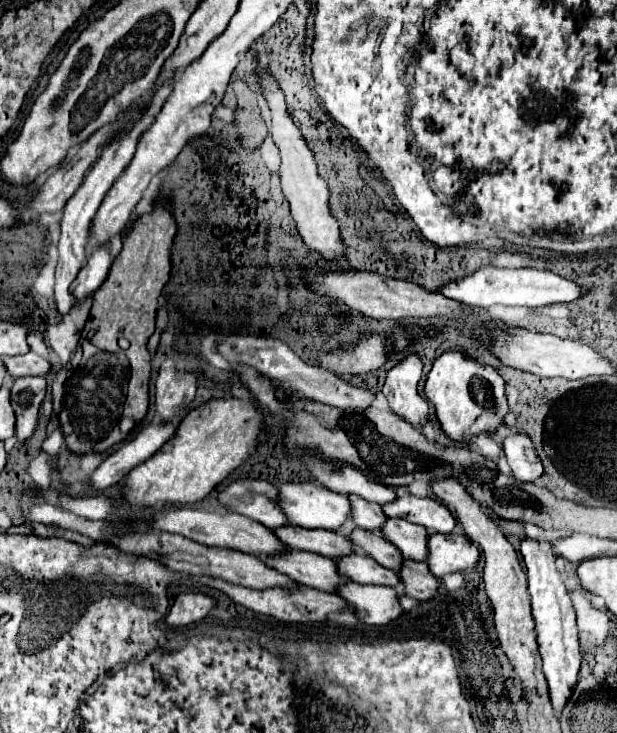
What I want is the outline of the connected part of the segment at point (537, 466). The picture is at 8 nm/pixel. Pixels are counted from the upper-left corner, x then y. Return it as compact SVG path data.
M513 434L505 440L507 462L513 470L513 478L519 482L535 482L545 474L545 468L535 452L535 446L525 434Z

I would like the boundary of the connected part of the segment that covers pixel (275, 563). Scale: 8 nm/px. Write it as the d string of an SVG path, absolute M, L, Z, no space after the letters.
M287 552L281 556L267 558L267 564L277 568L279 572L287 574L299 584L323 590L323 592L335 592L339 584L347 584L349 580L339 574L337 562L333 558L323 558L321 554L311 554L311 552Z

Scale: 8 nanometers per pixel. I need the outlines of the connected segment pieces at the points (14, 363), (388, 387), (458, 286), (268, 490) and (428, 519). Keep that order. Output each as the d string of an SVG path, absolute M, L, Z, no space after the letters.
M27 352L23 356L11 356L3 358L3 364L7 368L7 374L13 378L23 378L23 376L45 376L51 370L51 364L37 356L35 352Z
M415 352L403 354L403 358L387 372L381 394L387 398L389 408L403 416L413 426L427 422L427 402L417 394L417 382L423 374L421 356Z
M481 268L471 276L465 276L457 282L449 282L447 286L439 288L441 294L445 294L447 298L455 298L459 302L465 302L473 308L489 308L495 304L501 306L527 306L527 308L535 308L535 306L545 306L545 304L555 304L555 302L571 302L575 298L579 298L585 290L579 288L577 284L547 272L547 270L537 270L537 268Z
M239 480L229 484L221 494L219 502L229 506L233 512L253 518L267 528L283 526L287 514L279 510L279 490L265 480Z
M401 496L395 502L385 504L383 512L389 518L405 518L413 524L425 526L429 532L439 532L439 534L451 534L457 526L447 506L435 498Z

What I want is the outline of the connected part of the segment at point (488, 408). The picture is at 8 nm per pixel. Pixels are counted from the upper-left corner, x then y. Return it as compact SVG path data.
M445 352L435 362L425 382L425 396L435 406L441 430L455 442L469 444L479 434L491 434L505 424L509 402L501 374L463 352Z

